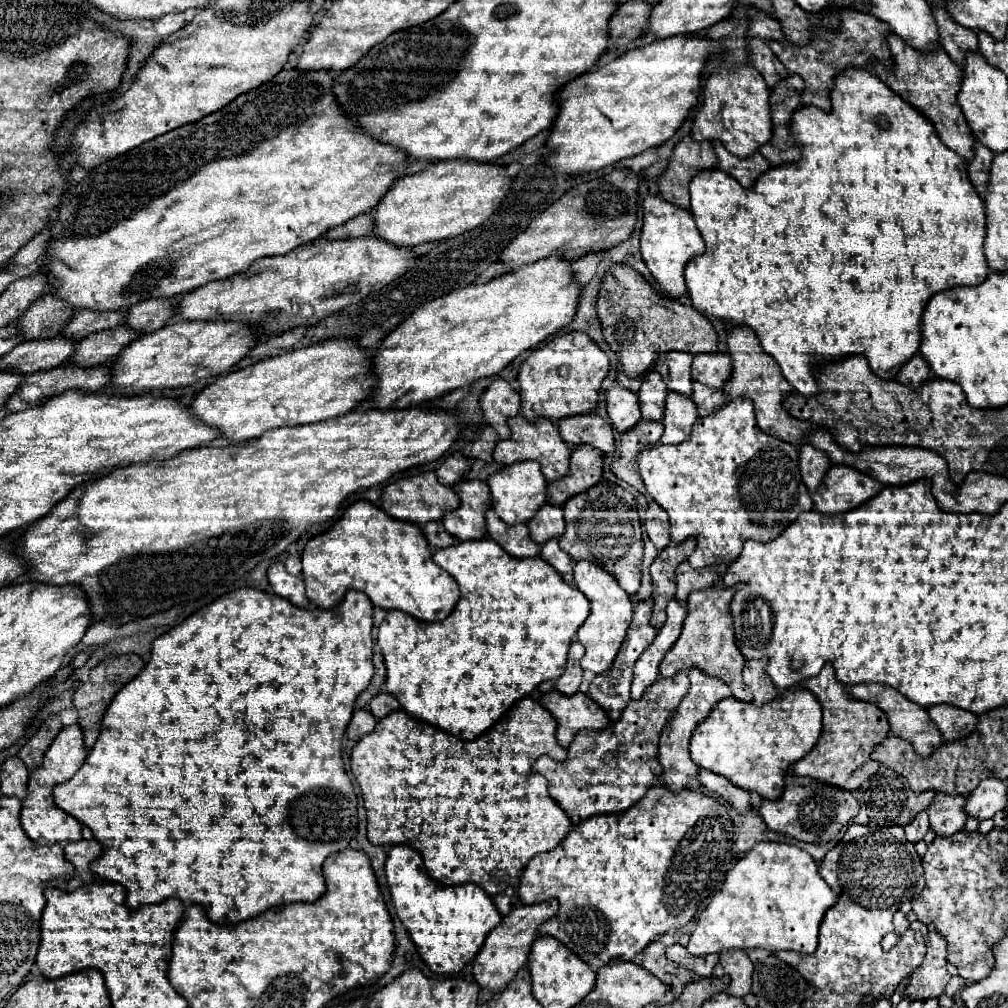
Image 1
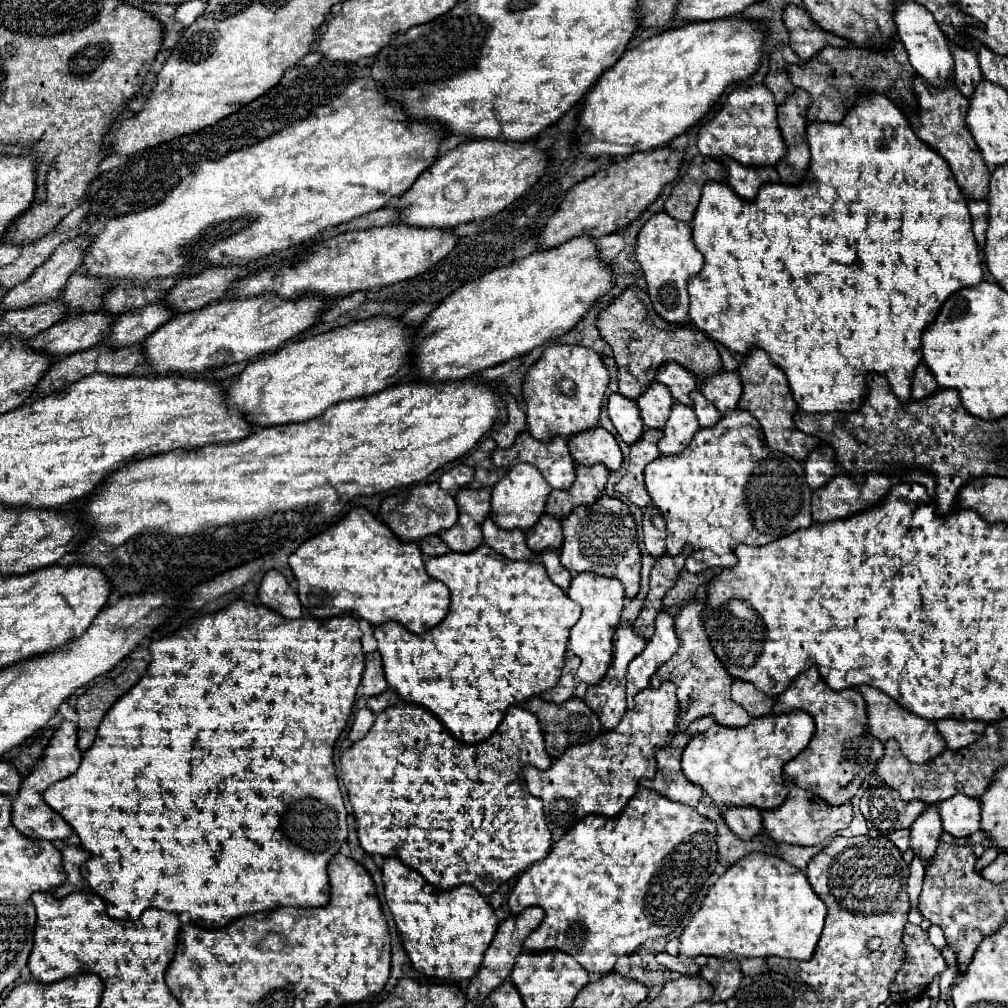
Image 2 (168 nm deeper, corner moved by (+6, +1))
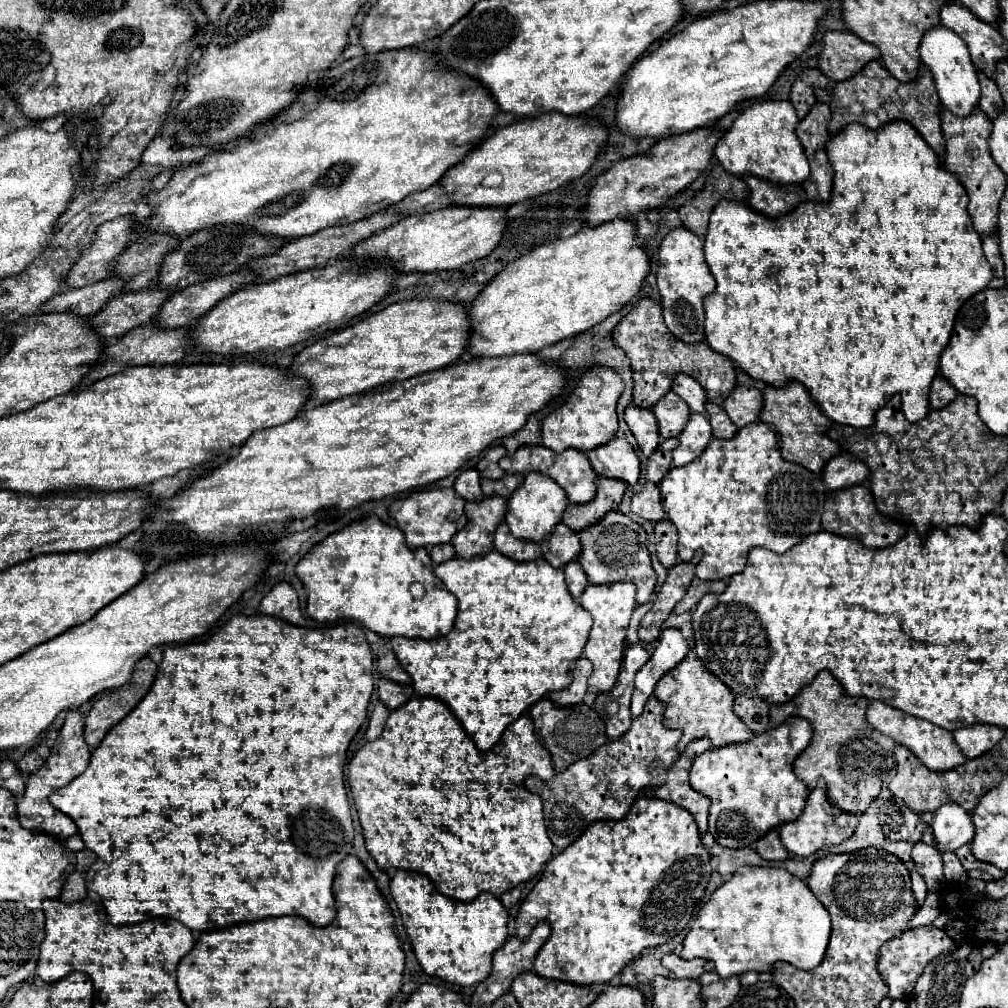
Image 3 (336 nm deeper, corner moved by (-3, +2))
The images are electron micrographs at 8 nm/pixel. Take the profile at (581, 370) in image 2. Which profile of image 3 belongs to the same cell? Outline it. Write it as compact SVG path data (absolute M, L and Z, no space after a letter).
M594 366L586 370L582 378L576 382L574 390L568 394L568 398L544 418L542 444L556 452L564 452L566 448L576 448L586 452L612 440L618 428L616 404L622 390L624 390L624 382L618 376L618 372L606 366Z

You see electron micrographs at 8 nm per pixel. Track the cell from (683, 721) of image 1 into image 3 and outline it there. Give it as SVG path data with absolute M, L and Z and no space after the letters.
M698 738L698 740L690 742L686 746L686 750L678 756L678 760L670 766L666 784L658 786L658 788L646 788L644 790L644 794L648 794L648 796L656 796L656 798L674 802L674 804L690 810L698 822L700 834L706 834L706 830L708 830L710 802L704 794L692 790L692 786L688 782L688 774L690 774L690 766L692 766L694 758L698 754L702 754L704 750L708 750L710 746L712 746L712 742L708 738Z

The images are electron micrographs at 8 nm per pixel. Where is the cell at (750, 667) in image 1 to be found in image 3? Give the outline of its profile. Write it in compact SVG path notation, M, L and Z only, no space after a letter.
M738 696L736 704L734 704L734 712L746 722L746 726L754 732L754 734L762 734L764 730L768 730L768 722L770 722L770 704L762 698L748 698L748 696Z

